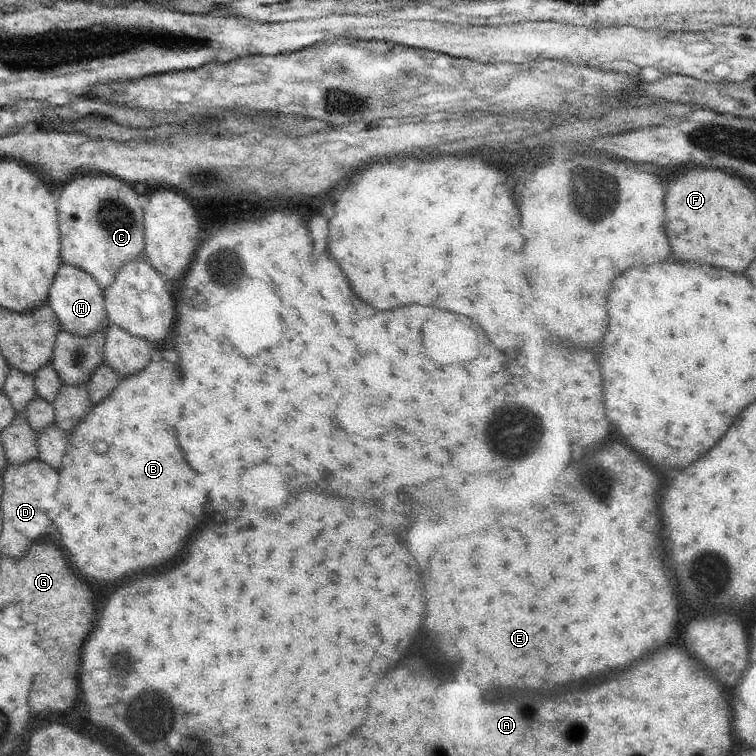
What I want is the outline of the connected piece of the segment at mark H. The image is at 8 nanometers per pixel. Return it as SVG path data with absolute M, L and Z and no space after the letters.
M62 262L48 294L47 302L58 316L62 330L72 332L74 336L88 336L92 332L102 330L107 323L111 324L107 319L103 289L94 276L90 276L90 273L84 272L78 266L74 268Z

